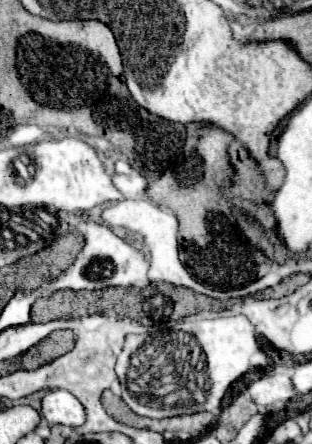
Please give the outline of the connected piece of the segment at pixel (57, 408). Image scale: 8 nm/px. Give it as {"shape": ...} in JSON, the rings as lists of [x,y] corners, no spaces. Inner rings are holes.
{"shape":[[[50,390],[42,398],[40,414],[48,424],[64,424],[64,426],[82,426],[86,420],[86,412],[82,404],[68,390]]]}

